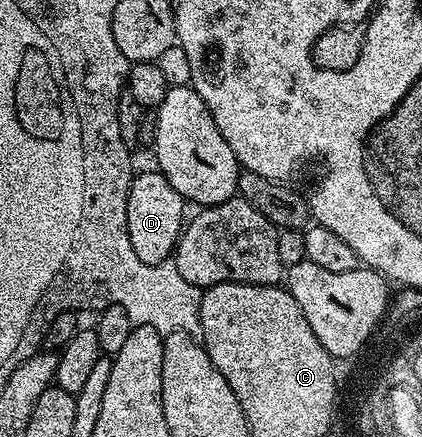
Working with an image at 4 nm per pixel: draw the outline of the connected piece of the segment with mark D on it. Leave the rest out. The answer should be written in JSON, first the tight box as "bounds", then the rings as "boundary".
{"bounds":[128,168,187,268],"boundary":[[[151,168],[131,177],[128,192],[128,240],[132,240],[132,248],[144,265],[158,268],[161,262],[171,261],[184,229],[186,209],[187,203],[180,192],[176,192],[176,188],[172,188],[172,184],[168,184],[168,180],[157,169]]]}

